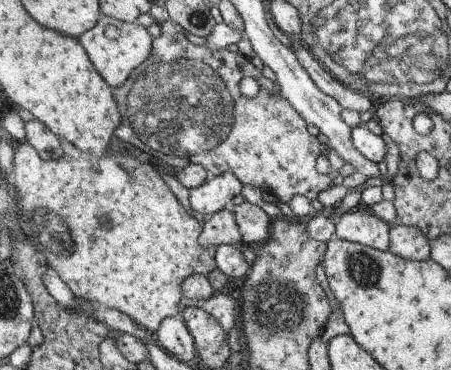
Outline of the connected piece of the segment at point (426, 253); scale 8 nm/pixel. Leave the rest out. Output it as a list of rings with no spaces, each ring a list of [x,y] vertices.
[[[391,225],[389,251],[407,260],[427,260],[431,257],[429,239],[419,227]]]

